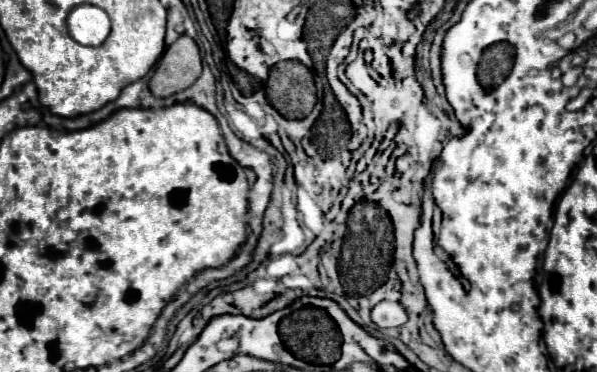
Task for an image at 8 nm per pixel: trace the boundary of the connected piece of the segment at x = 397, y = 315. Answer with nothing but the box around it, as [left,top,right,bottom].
[371,301,407,329]

